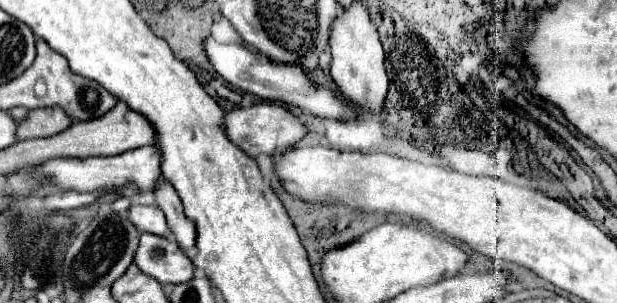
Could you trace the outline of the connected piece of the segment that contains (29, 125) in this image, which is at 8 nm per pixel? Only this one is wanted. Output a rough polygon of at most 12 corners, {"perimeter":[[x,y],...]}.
{"perimeter":[[62,108],[30,110],[18,140],[46,138],[72,124]]}

